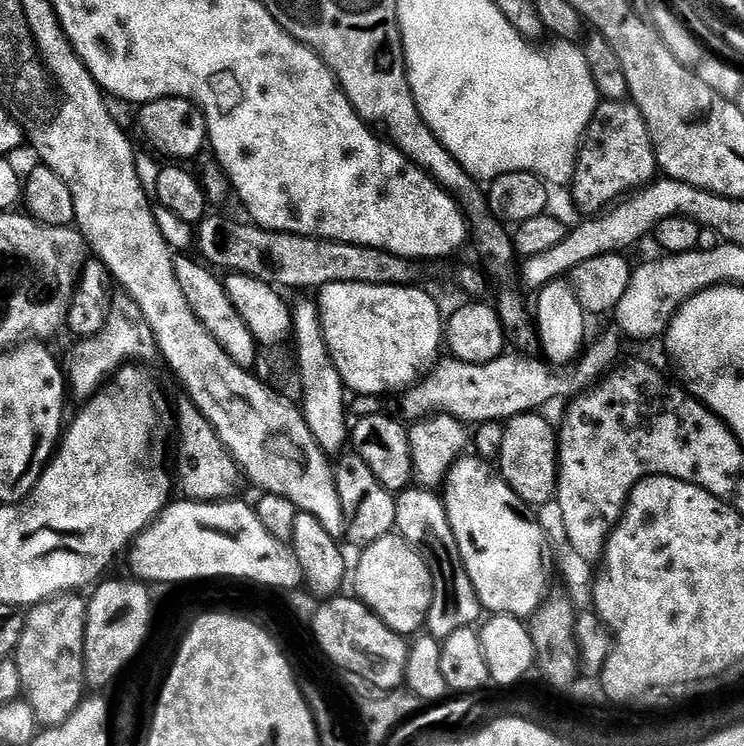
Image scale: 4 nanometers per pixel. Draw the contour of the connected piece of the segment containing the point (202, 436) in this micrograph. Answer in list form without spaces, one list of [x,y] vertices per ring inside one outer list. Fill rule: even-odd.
[[[184,402],[180,408],[180,480],[178,476],[178,488],[189,500],[230,500],[237,495],[240,488],[242,473],[233,456],[224,449],[224,444],[218,438],[218,434],[212,429],[212,423],[203,416],[195,404]]]

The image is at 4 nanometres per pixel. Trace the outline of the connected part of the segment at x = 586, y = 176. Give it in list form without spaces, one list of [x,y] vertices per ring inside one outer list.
[[[627,99],[604,100],[589,123],[588,131],[580,146],[580,154],[576,158],[576,172],[573,174],[570,190],[572,190],[572,200],[576,203],[577,210],[584,212],[580,214],[585,217],[591,218],[605,211],[621,198],[635,192],[636,189],[651,184],[657,176],[656,151],[652,148],[650,132],[638,106]]]

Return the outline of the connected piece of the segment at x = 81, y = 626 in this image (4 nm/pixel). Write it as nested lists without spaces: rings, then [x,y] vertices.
[[[80,594],[53,596],[51,600],[43,600],[41,604],[33,604],[27,609],[22,638],[16,643],[14,659],[18,674],[22,674],[23,699],[27,700],[34,710],[37,725],[45,729],[58,727],[66,722],[85,699],[84,635],[87,617],[88,606],[85,597]]]

